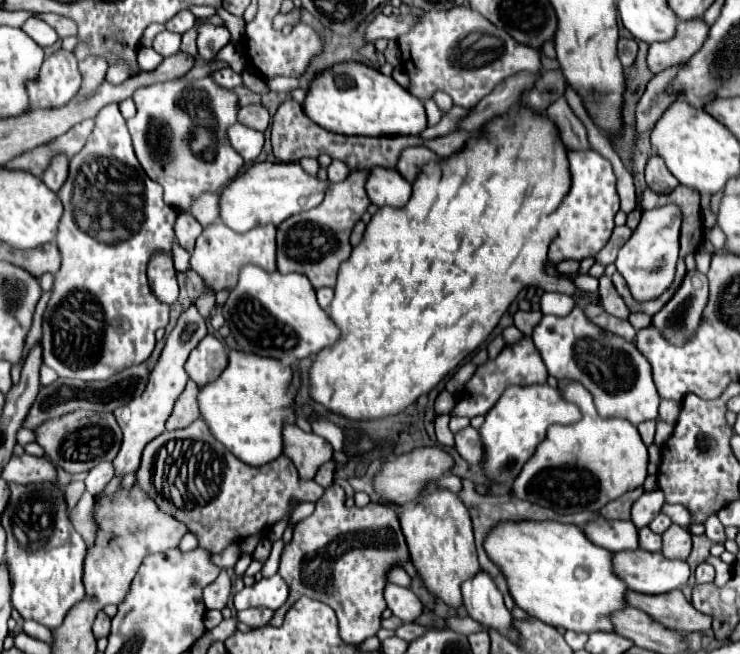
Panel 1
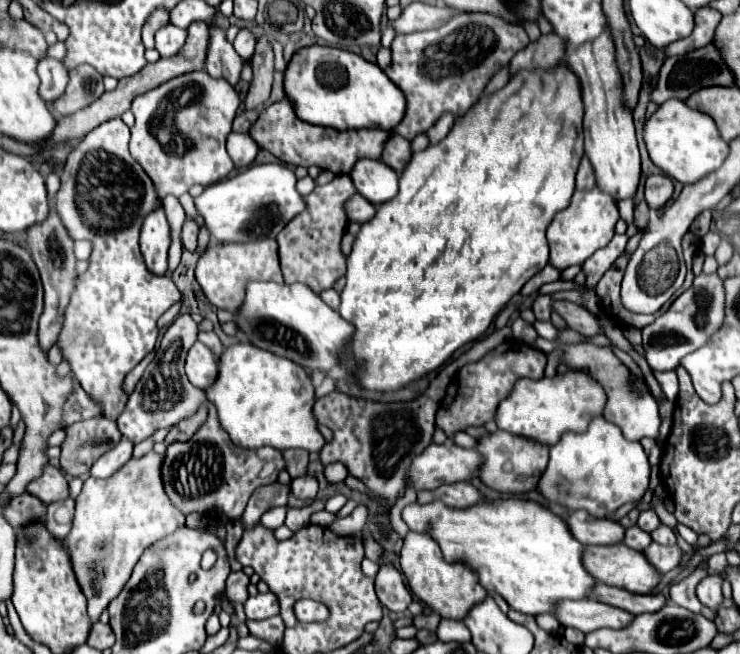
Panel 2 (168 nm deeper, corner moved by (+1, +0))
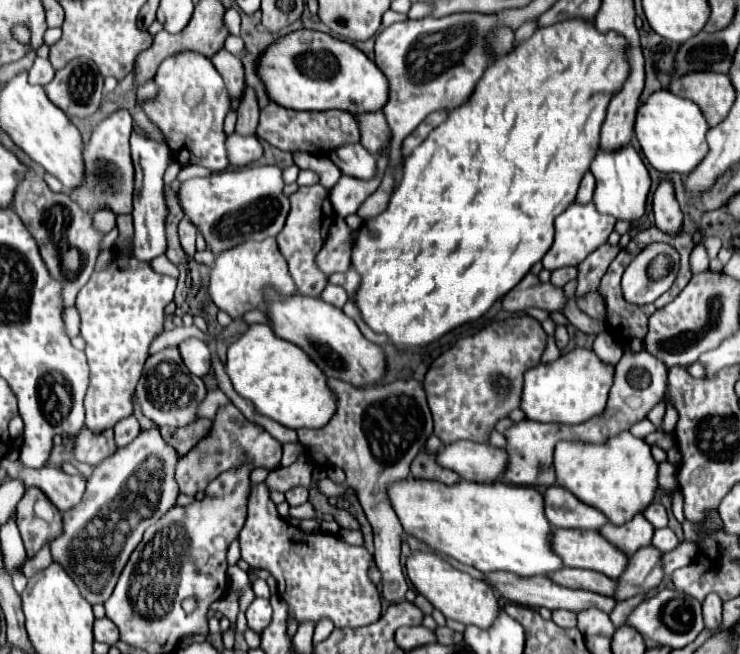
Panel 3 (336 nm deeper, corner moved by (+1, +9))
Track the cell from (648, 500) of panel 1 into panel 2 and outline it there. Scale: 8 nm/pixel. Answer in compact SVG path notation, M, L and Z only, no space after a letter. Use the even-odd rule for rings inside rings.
M652 509L640 513L640 517L638 517L638 527L640 527L640 529L652 533L658 525L660 525L660 519L658 519L658 515L656 515Z

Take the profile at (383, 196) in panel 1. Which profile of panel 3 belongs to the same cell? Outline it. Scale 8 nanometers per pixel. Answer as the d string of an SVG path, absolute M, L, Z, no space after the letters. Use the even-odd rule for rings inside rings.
M362 144L344 146L330 154L330 160L342 170L342 174L358 178L358 180L372 180L376 176L376 156L372 156Z

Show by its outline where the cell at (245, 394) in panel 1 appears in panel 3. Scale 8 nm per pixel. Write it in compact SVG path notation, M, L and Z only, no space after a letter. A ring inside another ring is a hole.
M252 324L234 344L228 348L226 374L234 390L250 400L258 414L276 420L278 424L298 428L322 428L334 416L334 394L326 386L326 376L298 346L274 338L274 332L266 324Z

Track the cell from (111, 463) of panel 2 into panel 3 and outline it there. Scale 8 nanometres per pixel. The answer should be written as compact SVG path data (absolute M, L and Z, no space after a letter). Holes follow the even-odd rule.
M134 416L124 418L122 422L118 422L114 426L114 442L118 448L130 444L138 434L140 434L140 426L138 426L138 420Z

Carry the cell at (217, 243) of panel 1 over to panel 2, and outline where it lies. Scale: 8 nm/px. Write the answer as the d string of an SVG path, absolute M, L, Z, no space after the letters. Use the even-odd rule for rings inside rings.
M266 237L266 239L254 239L250 243L224 243L224 245L210 243L210 247L204 253L200 253L196 265L196 279L202 287L202 293L216 309L230 311L236 317L238 307L242 307L246 283L250 283L250 279L284 283L278 263L276 239Z

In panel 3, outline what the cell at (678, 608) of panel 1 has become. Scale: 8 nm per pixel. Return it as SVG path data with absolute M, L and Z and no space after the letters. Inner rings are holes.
M562 568L558 570L558 574L548 574L548 576L562 586L582 588L582 590L590 590L604 596L616 596L616 588L618 588L616 580L602 576L598 572L580 570L580 568Z

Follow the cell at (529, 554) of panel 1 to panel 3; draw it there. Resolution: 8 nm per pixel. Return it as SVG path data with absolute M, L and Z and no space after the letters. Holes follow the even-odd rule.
M410 476L408 482L398 482L390 486L388 498L396 508L406 534L412 534L440 554L452 556L454 560L466 566L474 566L484 574L502 570L516 576L546 576L564 568L562 558L552 548L552 526L544 514L544 496L536 488L502 482L480 484L468 480L458 482L458 486L442 486L440 482L416 482L416 478Z

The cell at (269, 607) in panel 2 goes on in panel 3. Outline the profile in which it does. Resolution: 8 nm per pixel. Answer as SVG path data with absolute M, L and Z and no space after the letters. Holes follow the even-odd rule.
M254 598L254 602L246 610L248 626L260 634L270 624L270 614L272 614L270 600L268 598Z

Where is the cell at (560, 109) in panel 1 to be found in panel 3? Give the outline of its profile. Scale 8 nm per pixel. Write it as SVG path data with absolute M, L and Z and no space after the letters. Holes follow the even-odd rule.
M586 172L584 178L582 178L582 182L580 182L580 190L578 190L576 200L578 202L590 202L592 194L594 194L594 176L590 172Z

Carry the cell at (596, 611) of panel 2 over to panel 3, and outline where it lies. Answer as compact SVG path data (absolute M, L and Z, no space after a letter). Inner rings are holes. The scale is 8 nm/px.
M486 574L486 580L490 586L494 586L506 600L522 604L522 606L530 606L530 608L548 608L548 610L570 610L570 612L582 612L588 608L598 608L604 610L606 614L610 614L616 606L614 598L602 596L602 594L594 594L588 590L567 588L560 586L556 582L552 582L550 578L510 578L510 574Z

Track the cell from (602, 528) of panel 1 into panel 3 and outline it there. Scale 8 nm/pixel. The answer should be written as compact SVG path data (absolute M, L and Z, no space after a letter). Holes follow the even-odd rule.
M550 486L546 492L546 518L554 528L578 528L578 530L600 530L604 524L608 524L608 518L574 498L568 490L560 486Z

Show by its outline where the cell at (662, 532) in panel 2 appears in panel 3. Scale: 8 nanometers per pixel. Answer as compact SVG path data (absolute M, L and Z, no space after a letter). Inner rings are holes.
M666 526L666 528L658 528L654 530L654 538L652 538L652 544L662 550L662 552L670 552L678 546L678 538L676 534Z

